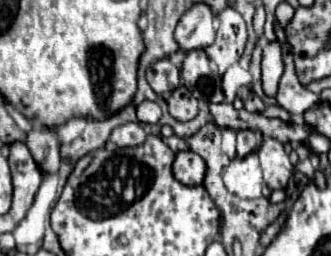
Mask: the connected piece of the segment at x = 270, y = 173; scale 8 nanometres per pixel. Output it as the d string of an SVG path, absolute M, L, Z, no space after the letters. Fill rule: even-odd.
M263 139L261 149L259 149L259 161L261 161L263 179L267 187L271 191L285 189L293 175L291 173L293 165L289 161L289 155L283 149L283 143L279 143L277 139Z

